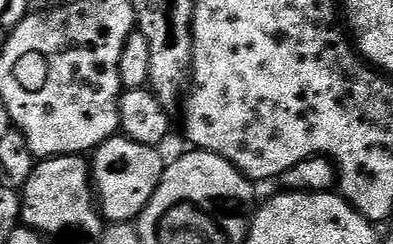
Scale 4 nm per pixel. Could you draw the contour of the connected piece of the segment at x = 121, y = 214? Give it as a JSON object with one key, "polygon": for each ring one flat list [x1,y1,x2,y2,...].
{"polygon":[[115,135,99,145,92,153,92,188,96,194,96,204,105,220,110,223,130,223,141,217,146,204,152,199,156,187,162,182,162,174,166,172,167,158,158,154,153,145,136,143,125,135]]}

